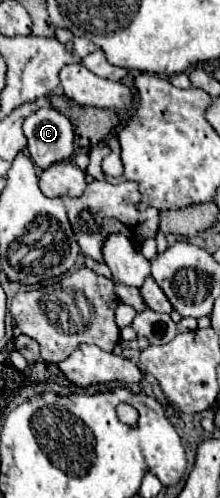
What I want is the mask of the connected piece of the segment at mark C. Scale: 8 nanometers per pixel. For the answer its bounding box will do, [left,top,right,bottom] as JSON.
[24,103,74,169]

